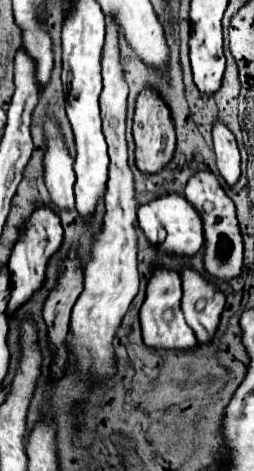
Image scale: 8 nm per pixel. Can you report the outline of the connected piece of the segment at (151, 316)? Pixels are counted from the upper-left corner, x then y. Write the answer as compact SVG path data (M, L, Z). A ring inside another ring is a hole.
M154 266L152 276L148 280L148 288L146 288L146 300L140 310L142 334L144 334L144 342L148 346L154 346L154 348L192 348L192 346L196 346L196 336L184 318L184 312L180 308L180 298L182 298L180 274L174 270ZM166 310L172 310L170 322L164 320Z

